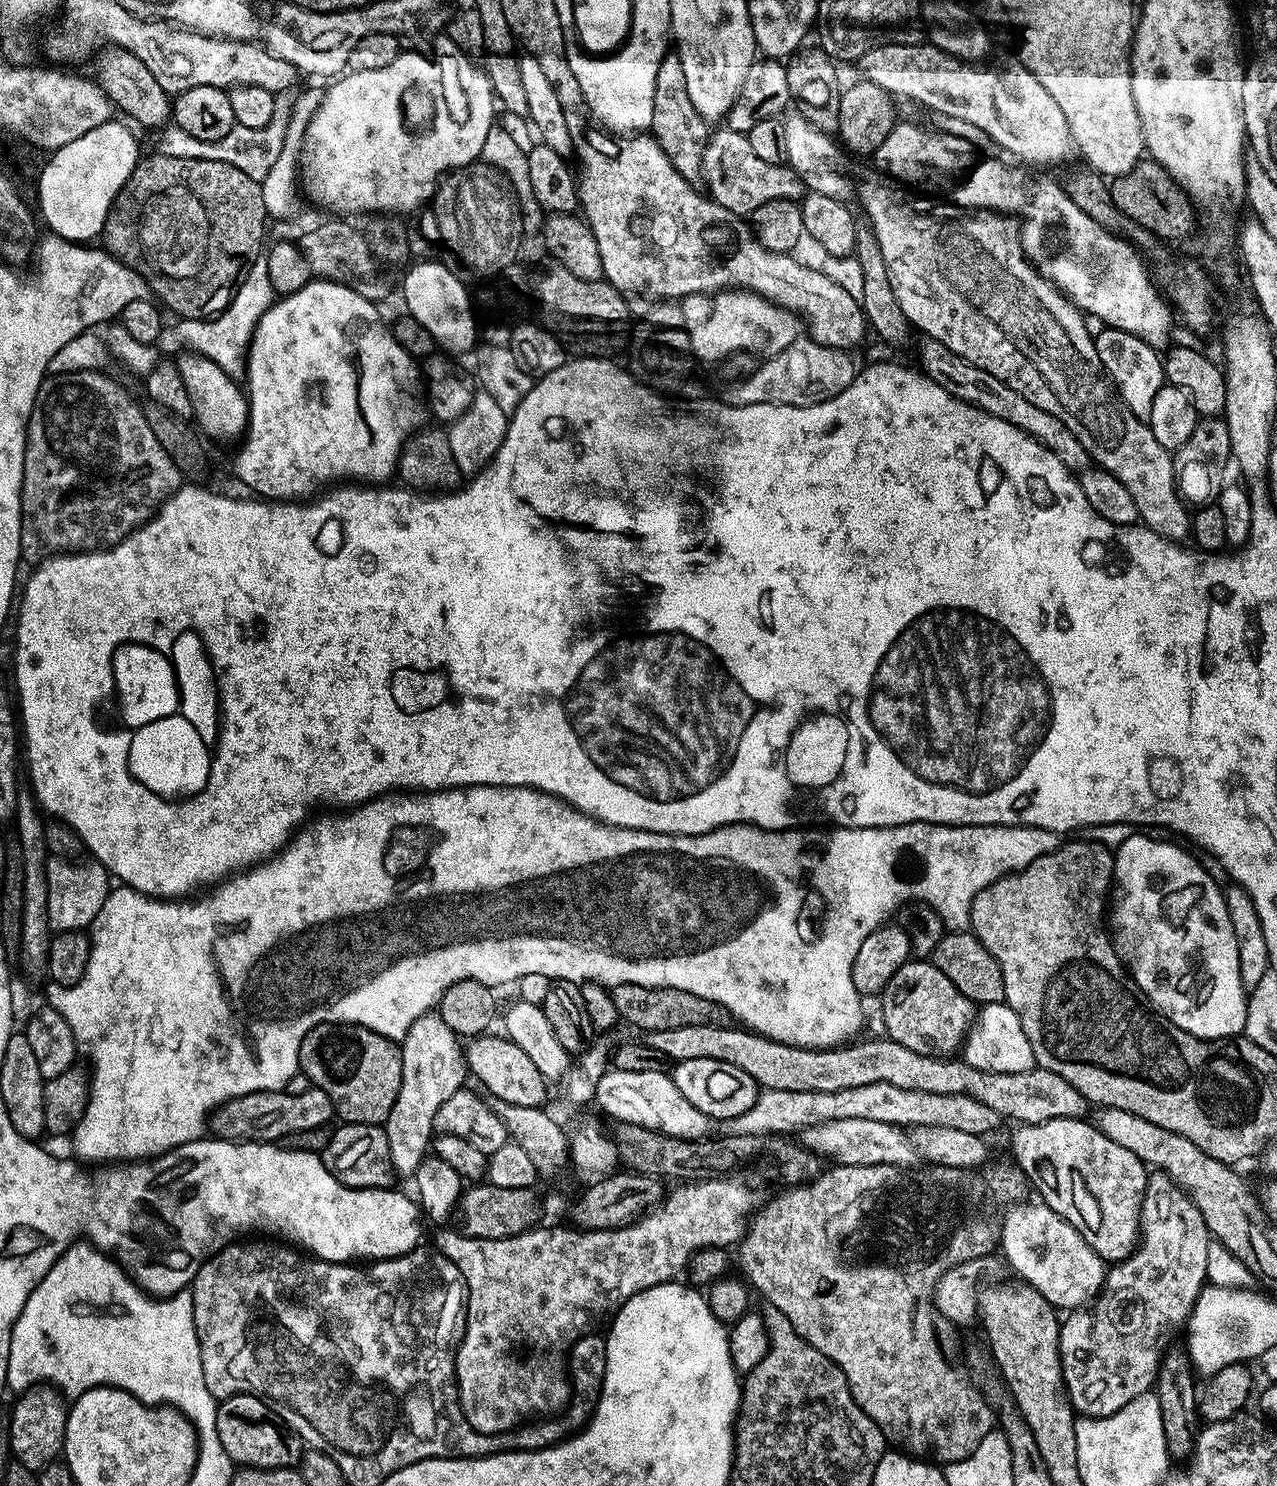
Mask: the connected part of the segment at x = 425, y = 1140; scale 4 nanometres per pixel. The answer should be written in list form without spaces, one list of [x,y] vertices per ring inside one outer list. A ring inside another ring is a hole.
[[[429,1014],[413,1022],[406,1038],[400,1044],[400,1053],[402,1054],[402,1086],[394,1102],[394,1110],[390,1110],[388,1119],[384,1121],[382,1127],[390,1146],[393,1173],[397,1177],[412,1178],[415,1177],[418,1166],[425,1156],[429,1155],[436,1126],[436,1115],[442,1102],[446,1102],[455,1092],[465,1087],[466,1061],[461,1037],[457,1036],[454,1030],[450,1030],[450,1026],[446,1026],[446,1022],[439,1014]]]

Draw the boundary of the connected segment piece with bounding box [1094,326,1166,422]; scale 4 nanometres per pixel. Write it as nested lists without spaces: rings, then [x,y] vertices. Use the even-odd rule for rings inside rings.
[[[1104,326],[1101,332],[1094,338],[1096,346],[1096,360],[1099,367],[1110,377],[1111,383],[1116,383],[1115,391],[1120,391],[1119,399],[1124,399],[1123,407],[1137,420],[1145,422],[1150,418],[1150,406],[1154,406],[1154,394],[1163,388],[1164,362],[1161,353],[1149,346],[1144,340],[1140,340],[1134,334],[1123,332],[1117,328]]]

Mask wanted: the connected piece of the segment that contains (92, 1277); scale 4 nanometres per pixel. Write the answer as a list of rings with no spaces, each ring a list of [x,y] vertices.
[[[90,1242],[84,1246],[87,1248],[80,1247],[77,1243],[71,1244],[34,1286],[30,1298],[26,1298],[26,1306],[22,1306],[22,1314],[18,1314],[18,1322],[12,1327],[8,1388],[16,1394],[23,1394],[33,1386],[48,1385],[65,1397],[75,1398],[91,1388],[111,1386],[134,1394],[134,1398],[143,1404],[176,1408],[196,1427],[200,1439],[198,1451],[206,1452],[208,1464],[212,1450],[226,1449],[222,1446],[222,1438],[218,1438],[218,1401],[210,1394],[202,1374],[202,1354],[194,1326],[191,1291],[157,1298],[126,1278],[124,1267],[115,1258],[109,1260],[108,1253],[101,1252],[95,1244]]]

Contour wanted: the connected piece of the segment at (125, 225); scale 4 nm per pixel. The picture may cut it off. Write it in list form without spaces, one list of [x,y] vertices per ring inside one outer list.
[[[151,155],[141,159],[112,203],[104,223],[103,247],[144,277],[151,295],[169,313],[177,312],[183,319],[214,317],[231,302],[238,281],[265,251],[264,227],[270,224],[270,217],[262,202],[260,182],[226,162]]]

